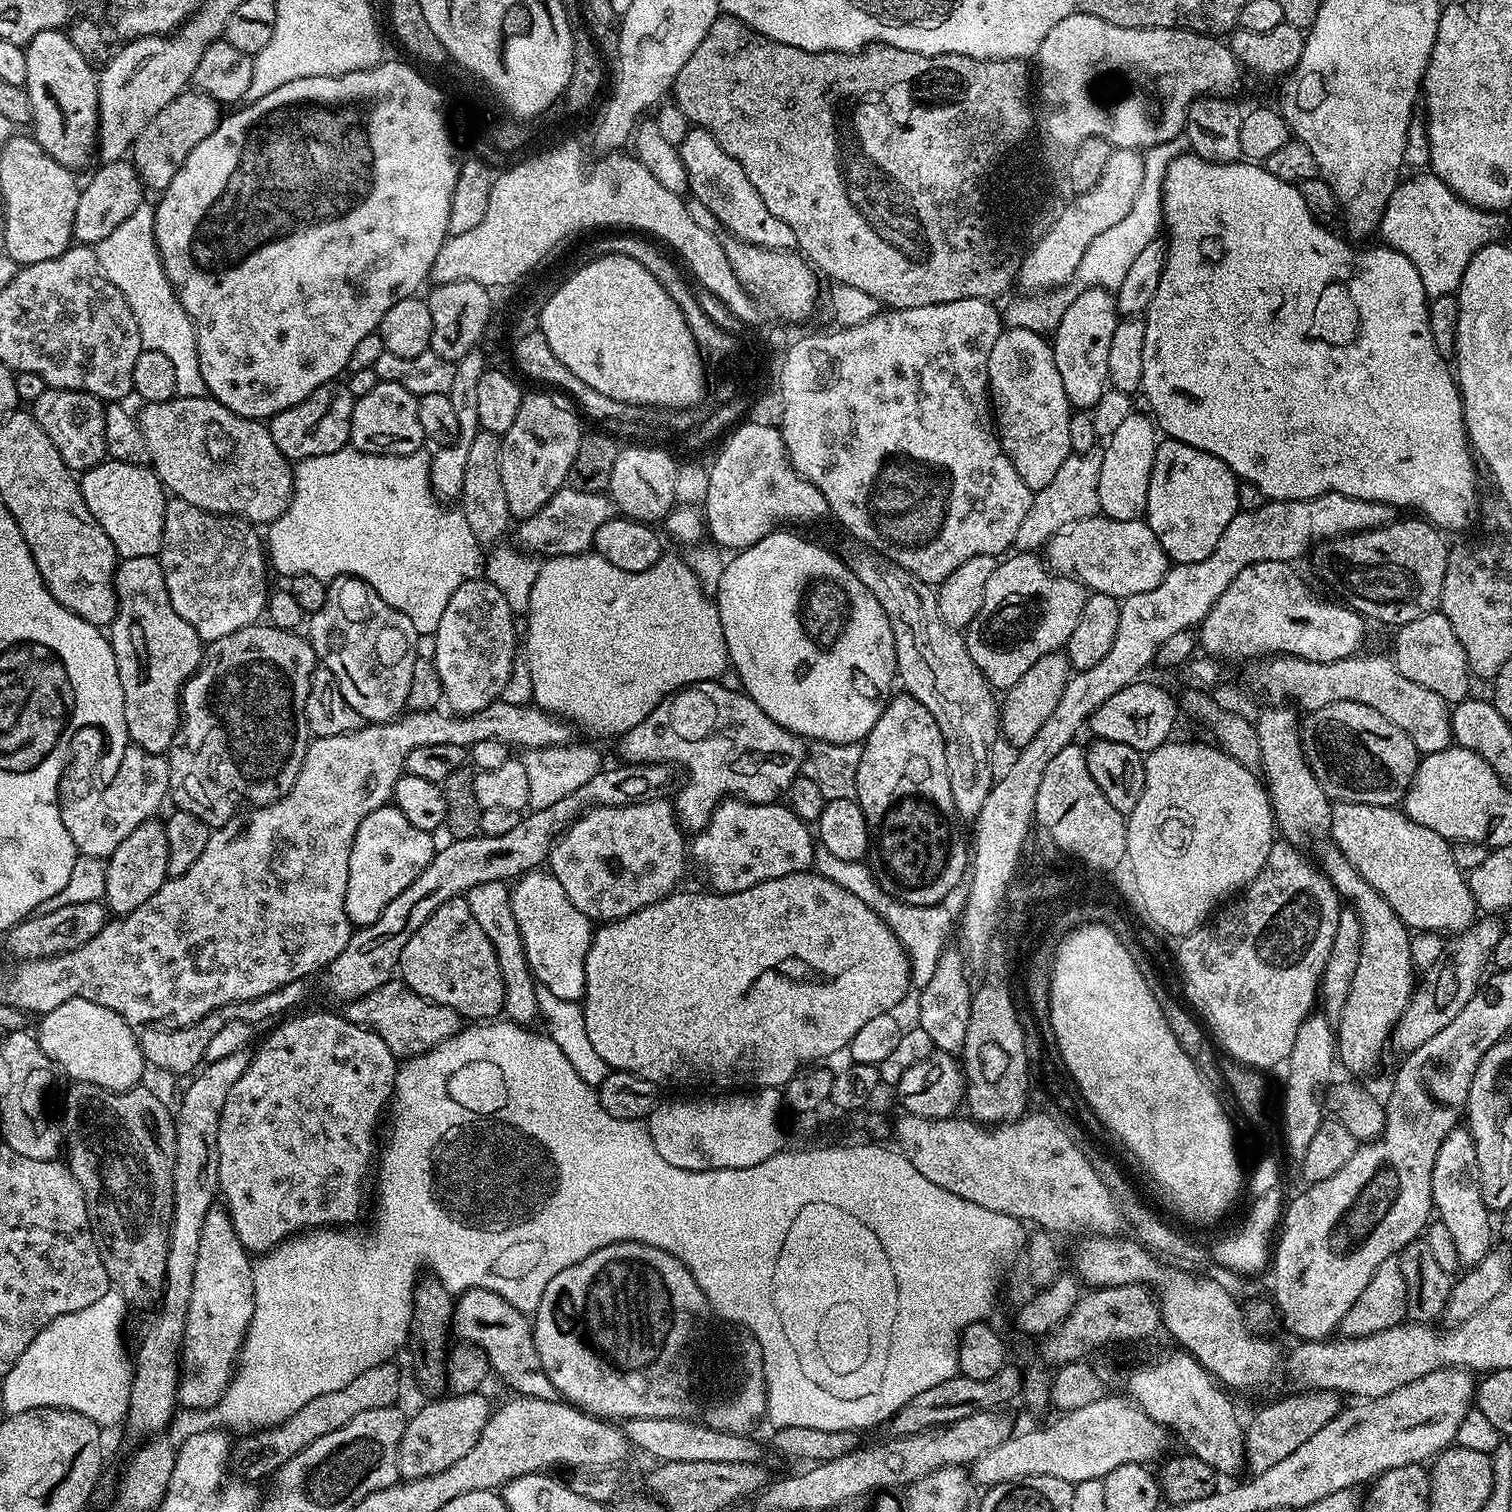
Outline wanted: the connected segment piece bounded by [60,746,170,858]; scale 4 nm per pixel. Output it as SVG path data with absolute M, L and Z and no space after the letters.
M130 746L122 754L122 762L118 766L118 774L102 790L102 794L94 802L94 811L88 820L76 821L76 787L78 777L70 766L64 769L64 779L60 781L60 813L62 822L74 842L77 853L81 856L98 856L107 858L122 846L122 841L133 830L138 830L142 822L153 819L157 815L163 800L169 799L168 783L170 770L168 761L161 753L147 752L141 748Z

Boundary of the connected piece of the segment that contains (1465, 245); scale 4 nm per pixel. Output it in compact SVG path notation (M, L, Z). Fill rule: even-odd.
M1425 174L1425 176L1412 176L1401 179L1396 185L1394 194L1390 194L1386 210L1382 214L1378 225L1378 236L1383 243L1395 252L1406 254L1418 270L1418 278L1422 278L1424 293L1429 298L1433 296L1450 296L1459 289L1462 278L1466 274L1466 266L1470 266L1470 258L1478 254L1485 244L1495 244L1501 239L1504 232L1504 220L1499 211L1486 208L1476 208L1468 204L1452 192L1437 176Z

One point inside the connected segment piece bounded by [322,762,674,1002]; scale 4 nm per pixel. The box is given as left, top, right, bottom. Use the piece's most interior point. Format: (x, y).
(372, 957)

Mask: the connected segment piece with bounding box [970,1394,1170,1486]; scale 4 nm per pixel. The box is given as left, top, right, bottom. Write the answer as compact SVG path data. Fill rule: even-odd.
M1106 1394L1101 1400L1090 1402L1090 1406L1082 1406L1082 1410L1063 1413L1059 1417L1061 1420L1057 1424L1050 1425L1049 1428L1036 1428L1033 1432L1022 1433L1021 1436L1013 1434L1000 1446L996 1446L994 1450L975 1460L970 1468L973 1481L980 1486L991 1486L1011 1480L1021 1480L1027 1476L1049 1476L1062 1478L1067 1484L1075 1486L1087 1480L1103 1478L1106 1474L1110 1474L1110 1470L1114 1470L1114 1466L1147 1465L1152 1462L1148 1460L1154 1459L1155 1456L1163 1457L1165 1455L1163 1452L1168 1448L1169 1429L1154 1422L1154 1418L1147 1416L1131 1399L1121 1396Z

